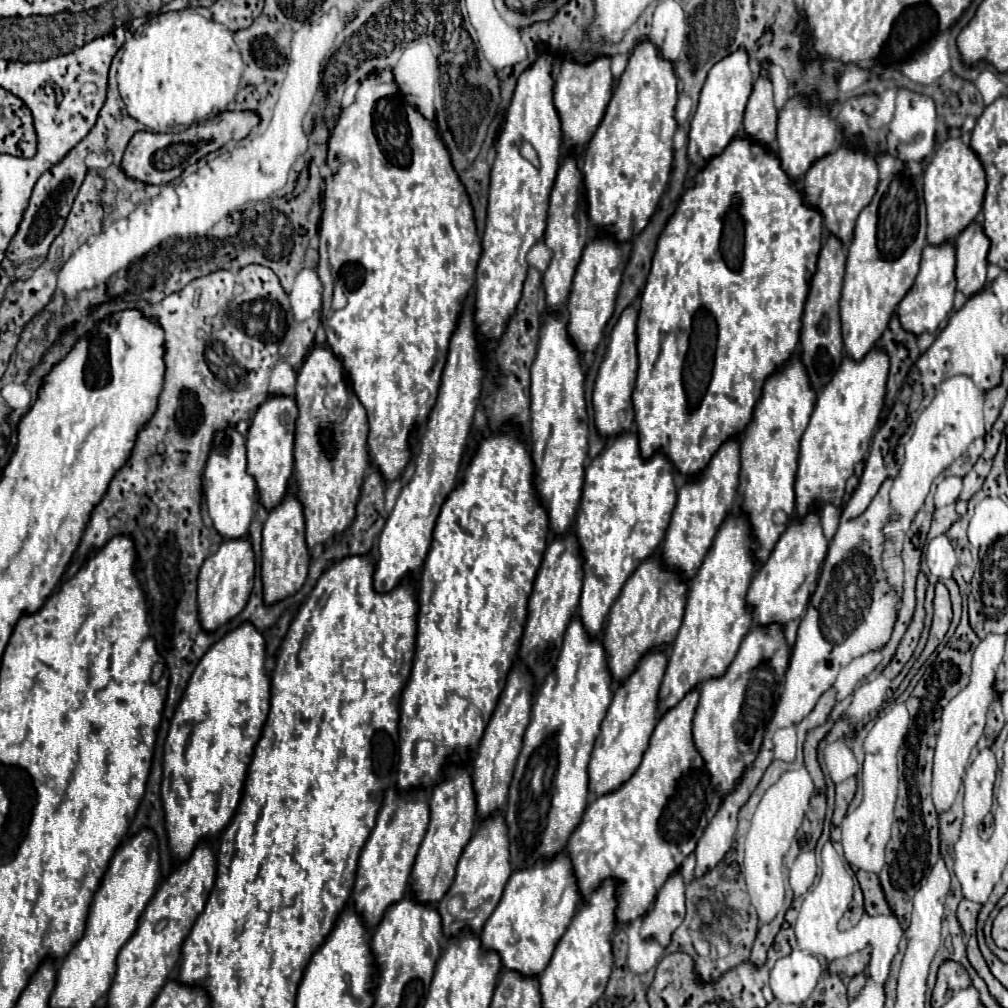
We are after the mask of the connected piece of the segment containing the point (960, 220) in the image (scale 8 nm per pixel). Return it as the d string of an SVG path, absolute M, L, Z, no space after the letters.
M947 138L941 142L925 168L925 204L927 204L927 240L929 244L943 244L955 240L979 214L985 194L985 170L975 152L961 138Z

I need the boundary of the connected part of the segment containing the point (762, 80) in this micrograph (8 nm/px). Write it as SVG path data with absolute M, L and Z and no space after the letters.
M761 70L753 92L749 96L745 108L745 134L753 140L771 146L775 142L775 126L777 126L777 108L773 104L773 84L769 70Z

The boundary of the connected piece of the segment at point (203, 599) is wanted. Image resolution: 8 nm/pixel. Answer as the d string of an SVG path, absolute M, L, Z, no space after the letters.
M249 538L223 540L219 550L211 554L199 572L199 618L205 630L215 630L229 618L237 616L251 594L255 572L255 554Z

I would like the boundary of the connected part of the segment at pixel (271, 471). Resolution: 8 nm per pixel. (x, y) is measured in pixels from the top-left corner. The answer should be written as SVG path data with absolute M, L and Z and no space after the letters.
M269 396L255 412L247 432L247 472L257 482L261 504L271 510L275 508L289 486L293 476L293 436L295 436L297 404L291 396Z

